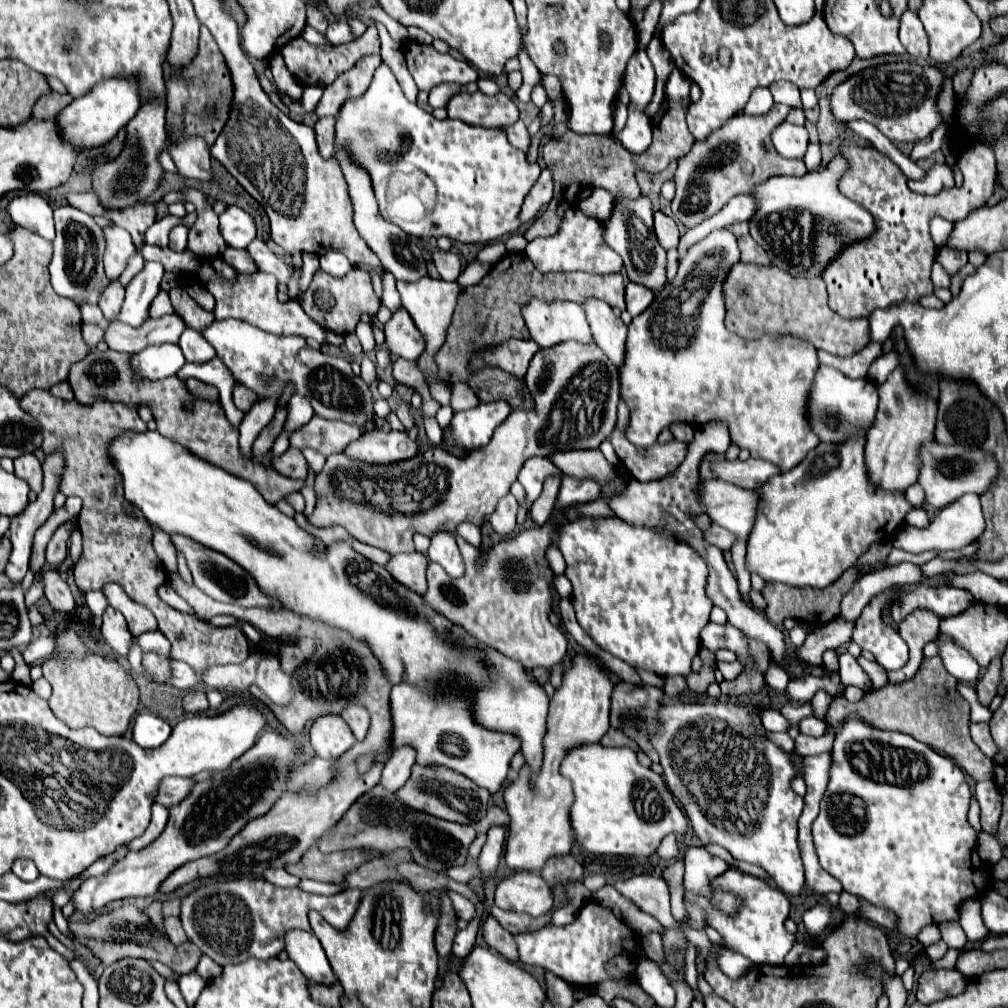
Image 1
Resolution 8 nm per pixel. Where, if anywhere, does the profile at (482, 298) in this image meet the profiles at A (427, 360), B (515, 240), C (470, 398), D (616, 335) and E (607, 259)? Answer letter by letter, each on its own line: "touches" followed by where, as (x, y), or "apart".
A: touches (444, 341)
B: touches (515, 252)
C: touches (470, 386)
D: touches (596, 297)
E: touches (542, 270)

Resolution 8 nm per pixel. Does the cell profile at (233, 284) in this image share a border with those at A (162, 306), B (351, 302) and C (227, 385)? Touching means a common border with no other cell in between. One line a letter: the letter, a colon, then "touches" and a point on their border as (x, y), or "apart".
A: apart
B: touches (311, 317)
C: apart

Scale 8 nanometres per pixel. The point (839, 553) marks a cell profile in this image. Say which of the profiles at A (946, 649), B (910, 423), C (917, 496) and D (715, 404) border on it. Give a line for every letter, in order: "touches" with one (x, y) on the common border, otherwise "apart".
A: apart
B: touches (867, 476)
C: touches (907, 500)
D: touches (801, 460)

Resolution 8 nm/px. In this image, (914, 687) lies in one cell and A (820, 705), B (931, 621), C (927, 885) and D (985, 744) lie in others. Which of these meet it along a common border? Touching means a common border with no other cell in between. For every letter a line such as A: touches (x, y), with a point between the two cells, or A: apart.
A: touches (827, 710)
B: touches (902, 681)
C: touches (921, 741)
D: touches (977, 745)

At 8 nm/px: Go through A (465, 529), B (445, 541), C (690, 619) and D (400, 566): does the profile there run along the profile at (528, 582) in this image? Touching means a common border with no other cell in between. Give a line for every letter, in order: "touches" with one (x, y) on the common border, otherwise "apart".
A: touches (468, 541)
B: touches (445, 570)
C: touches (555, 534)
D: touches (427, 578)

